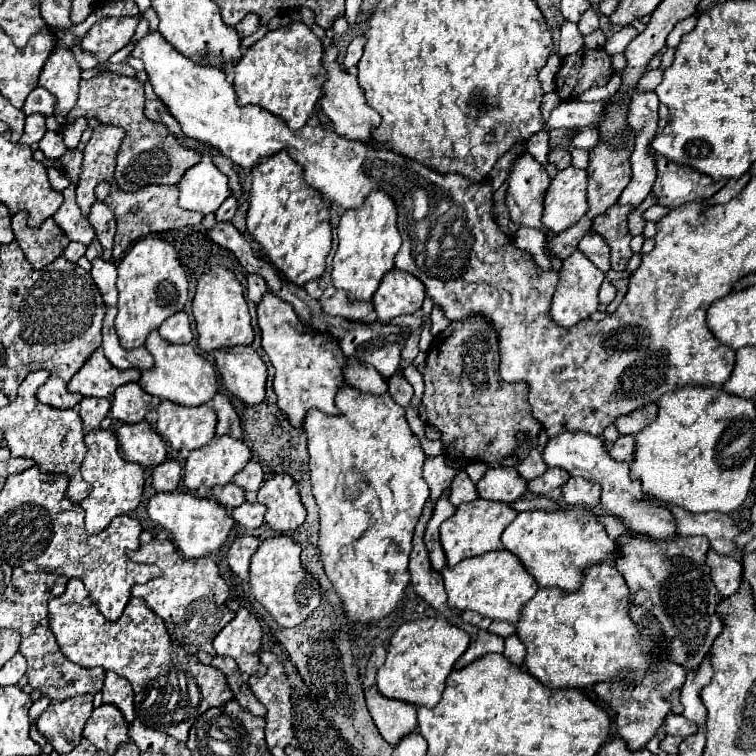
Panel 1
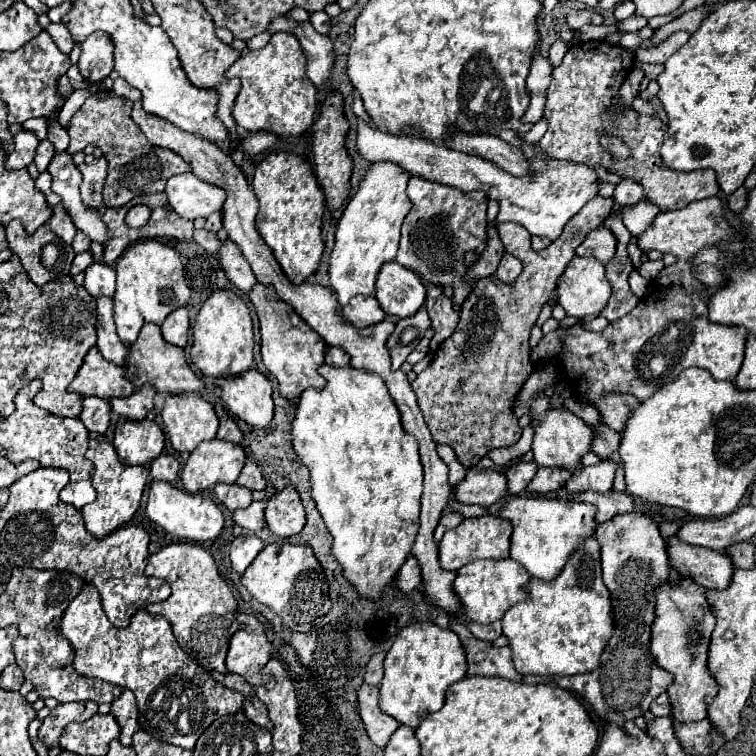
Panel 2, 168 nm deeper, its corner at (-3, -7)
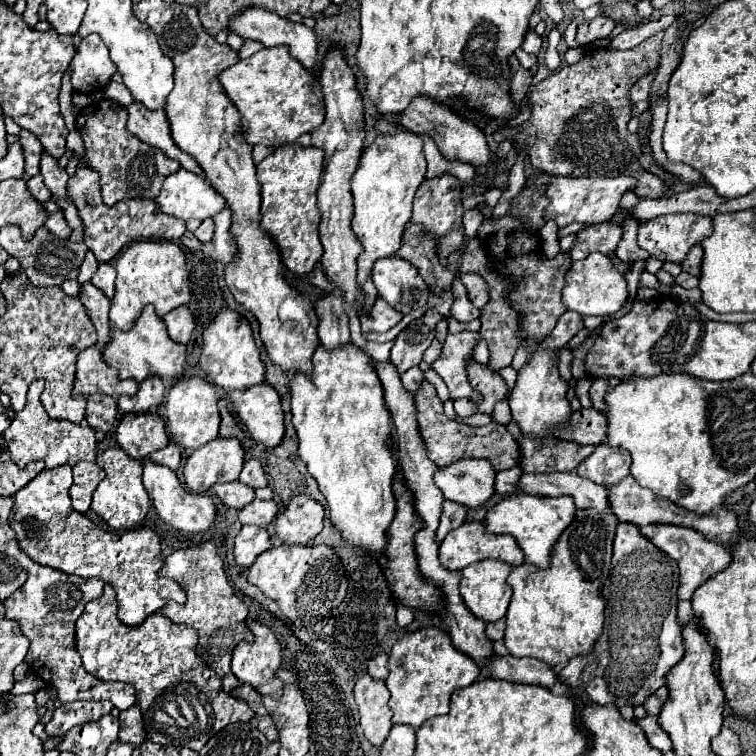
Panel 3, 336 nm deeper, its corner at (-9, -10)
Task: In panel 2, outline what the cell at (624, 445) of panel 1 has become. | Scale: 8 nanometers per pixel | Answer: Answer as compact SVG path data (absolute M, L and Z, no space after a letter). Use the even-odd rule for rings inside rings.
M608 425L596 427L592 451L594 451L600 459L616 459L618 447L620 447L620 433L612 431Z

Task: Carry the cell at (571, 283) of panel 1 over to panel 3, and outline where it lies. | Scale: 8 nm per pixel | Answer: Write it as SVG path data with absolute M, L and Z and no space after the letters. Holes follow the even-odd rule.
M594 252L584 260L572 262L566 274L566 286L562 290L562 300L568 310L574 310L582 316L610 316L622 308L626 298L628 298L626 280L610 262L608 256Z

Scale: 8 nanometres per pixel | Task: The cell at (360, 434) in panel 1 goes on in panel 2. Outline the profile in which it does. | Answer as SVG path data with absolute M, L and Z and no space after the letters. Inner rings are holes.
M322 365L320 373L328 385L322 391L306 389L302 393L292 427L292 445L298 459L310 469L312 499L334 539L332 555L342 565L344 579L348 579L364 601L382 599L384 589L396 581L418 533L422 495L418 443L404 431L400 413L396 413L396 403L392 403L392 395L378 375L362 369L336 369L330 365Z

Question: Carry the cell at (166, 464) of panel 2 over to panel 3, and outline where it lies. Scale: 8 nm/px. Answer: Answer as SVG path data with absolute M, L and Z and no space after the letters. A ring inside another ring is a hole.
M170 444L170 446L166 446L166 448L162 448L162 450L156 450L154 454L150 454L150 460L156 462L156 464L164 464L164 466L168 466L168 468L172 468L172 470L178 470L182 458L180 458L178 446Z

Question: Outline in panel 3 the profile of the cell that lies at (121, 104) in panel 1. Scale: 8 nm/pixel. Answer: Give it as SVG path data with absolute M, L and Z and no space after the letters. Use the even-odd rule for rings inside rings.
M98 100L76 116L76 128L86 146L86 160L100 174L100 192L106 206L126 198L156 198L164 178L180 168L176 160L166 158L158 148L126 132L126 118L126 110L114 100Z

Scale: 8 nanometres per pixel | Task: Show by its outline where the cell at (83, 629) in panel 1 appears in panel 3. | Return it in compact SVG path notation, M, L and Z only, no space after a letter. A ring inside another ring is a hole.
M106 584L104 594L88 602L84 612L76 620L76 648L78 648L78 654L82 656L84 668L90 670L90 674L102 680L128 682L136 688L136 698L144 716L144 730L152 742L186 746L198 752L224 726L232 722L250 722L254 718L252 708L246 702L228 696L222 690L222 680L216 676L216 672L208 668L206 662L202 662L202 658L198 658L196 654L198 634L194 628L188 628L182 624L178 626L170 618L162 616L160 612L156 612L154 616L148 616L144 624L130 628L122 624L116 614L118 614L116 592L110 584Z

